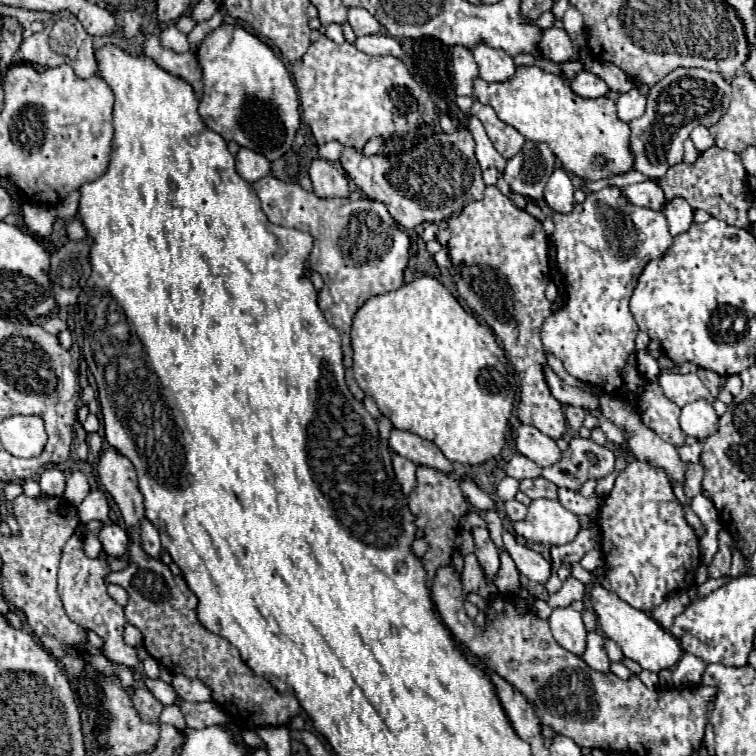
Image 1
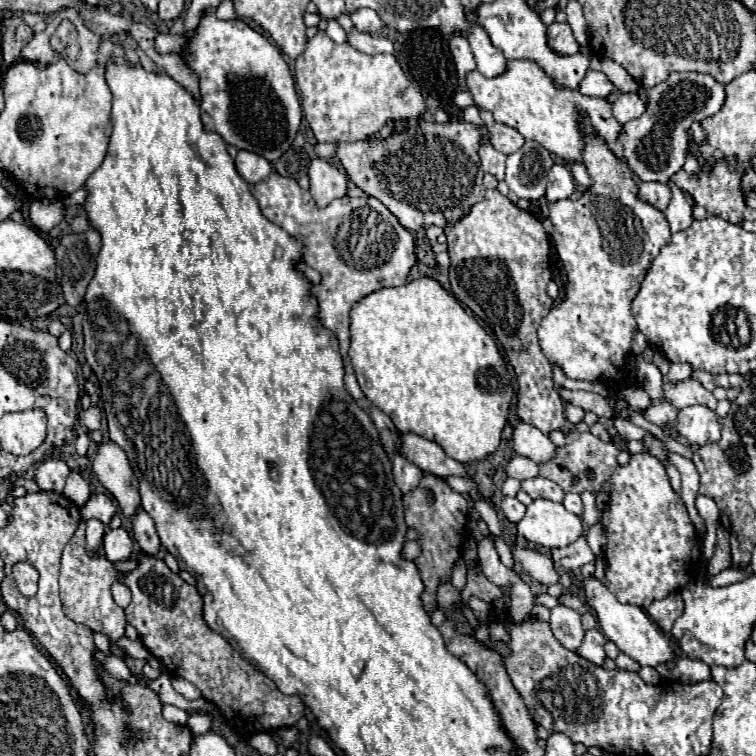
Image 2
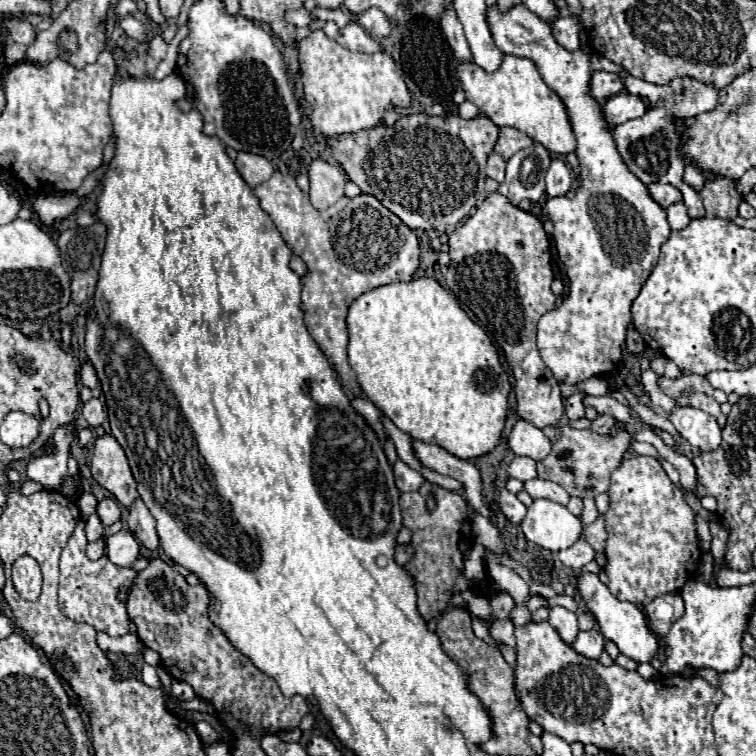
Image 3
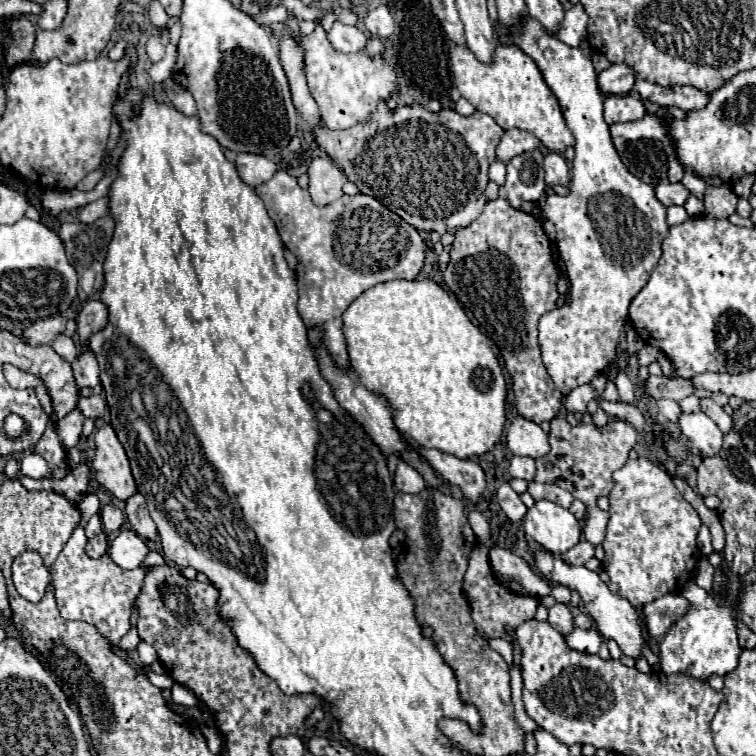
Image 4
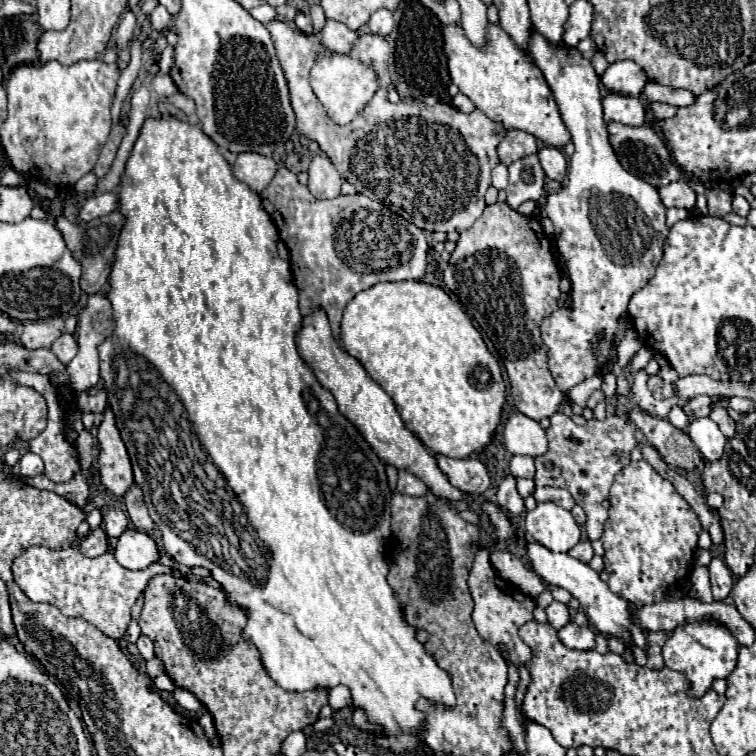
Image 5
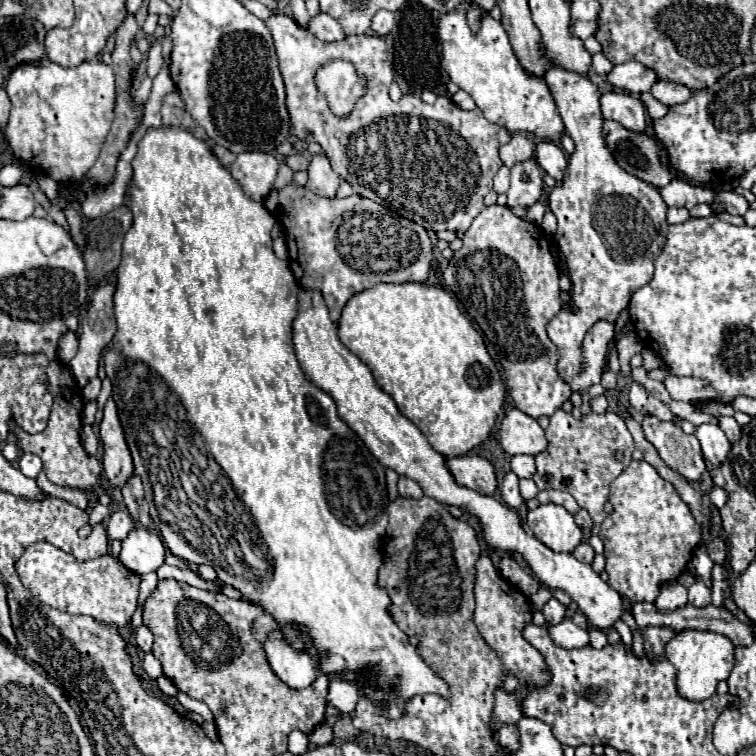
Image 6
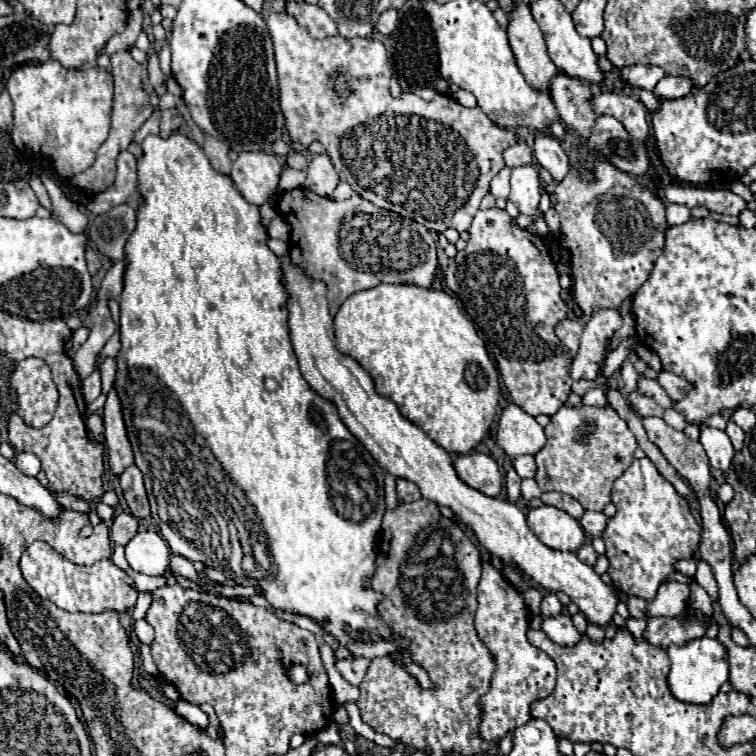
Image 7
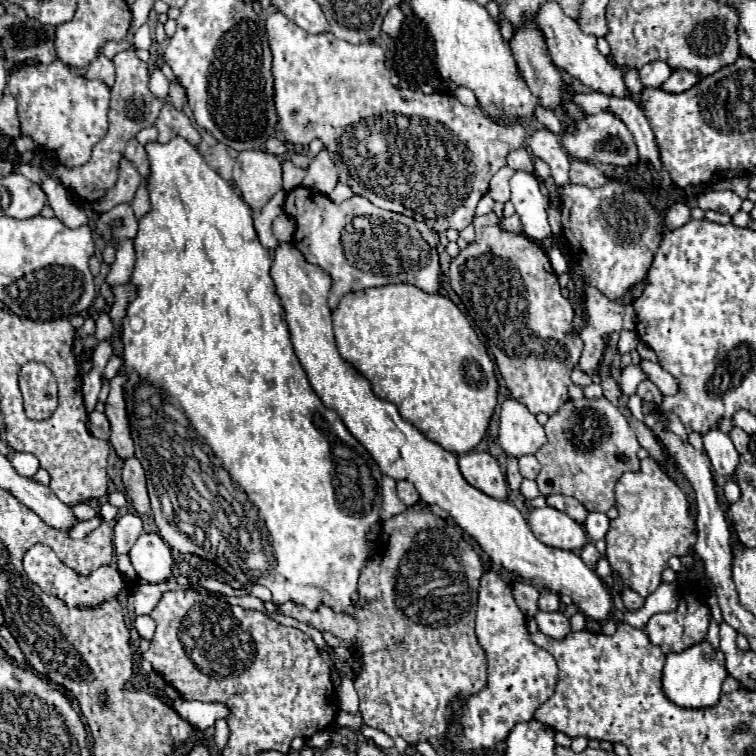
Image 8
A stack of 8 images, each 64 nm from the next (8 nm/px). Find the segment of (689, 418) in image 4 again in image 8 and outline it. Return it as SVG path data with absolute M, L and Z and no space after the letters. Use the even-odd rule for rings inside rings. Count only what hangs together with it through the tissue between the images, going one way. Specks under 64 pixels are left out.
M712 430L708 434L704 434L704 448L712 460L714 472L726 478L732 478L738 466L738 452L730 440L730 436L726 436L720 430Z

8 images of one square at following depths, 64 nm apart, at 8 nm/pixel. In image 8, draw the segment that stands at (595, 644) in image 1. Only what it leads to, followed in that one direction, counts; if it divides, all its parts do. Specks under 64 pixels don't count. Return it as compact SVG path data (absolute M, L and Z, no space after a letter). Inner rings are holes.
M538 612L534 616L540 632L544 632L550 638L562 640L570 632L570 622L562 612Z

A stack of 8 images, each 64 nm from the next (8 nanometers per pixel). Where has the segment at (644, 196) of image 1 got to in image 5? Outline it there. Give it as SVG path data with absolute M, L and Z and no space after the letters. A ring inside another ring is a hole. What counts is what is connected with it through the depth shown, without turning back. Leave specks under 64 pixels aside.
M680 178L668 186L658 188L658 192L660 192L660 198L662 198L666 208L676 206L676 208L690 210L696 204L696 192L688 186L688 182L684 178Z

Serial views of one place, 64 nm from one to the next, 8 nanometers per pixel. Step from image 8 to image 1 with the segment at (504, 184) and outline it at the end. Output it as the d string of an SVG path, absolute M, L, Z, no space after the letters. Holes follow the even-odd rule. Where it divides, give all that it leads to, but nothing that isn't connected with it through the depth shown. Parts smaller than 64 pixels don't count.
M468 116L468 128L470 128L470 132L474 134L474 140L476 140L476 158L478 158L478 162L480 162L480 168L482 168L482 170L486 170L486 168L496 168L500 174L504 174L506 160L504 160L502 154L498 154L498 150L492 146L490 138L488 138L486 132L484 132L482 122L480 122L476 116Z

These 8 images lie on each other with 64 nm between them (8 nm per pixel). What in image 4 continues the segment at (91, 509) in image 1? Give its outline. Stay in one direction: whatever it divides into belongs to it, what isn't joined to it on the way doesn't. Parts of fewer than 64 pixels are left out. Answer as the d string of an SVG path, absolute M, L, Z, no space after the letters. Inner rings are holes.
M106 504L102 506L100 510L100 518L102 518L102 524L104 524L104 530L110 534L114 530L118 530L122 524L124 524L124 514L118 506L114 504Z

